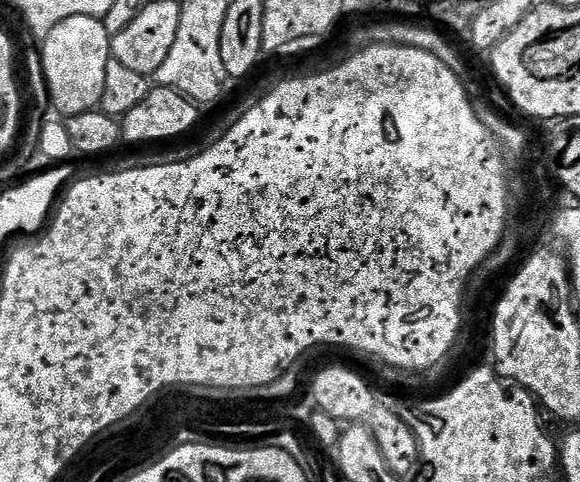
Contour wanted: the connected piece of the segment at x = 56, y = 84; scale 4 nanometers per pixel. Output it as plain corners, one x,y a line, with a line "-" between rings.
73,16
64,18
44,37
40,44
42,57
42,75
46,78
46,91
49,103
58,112
63,112
63,117
69,118
81,112
95,111
102,103
104,92
104,70
108,70
111,60
110,35
97,16

